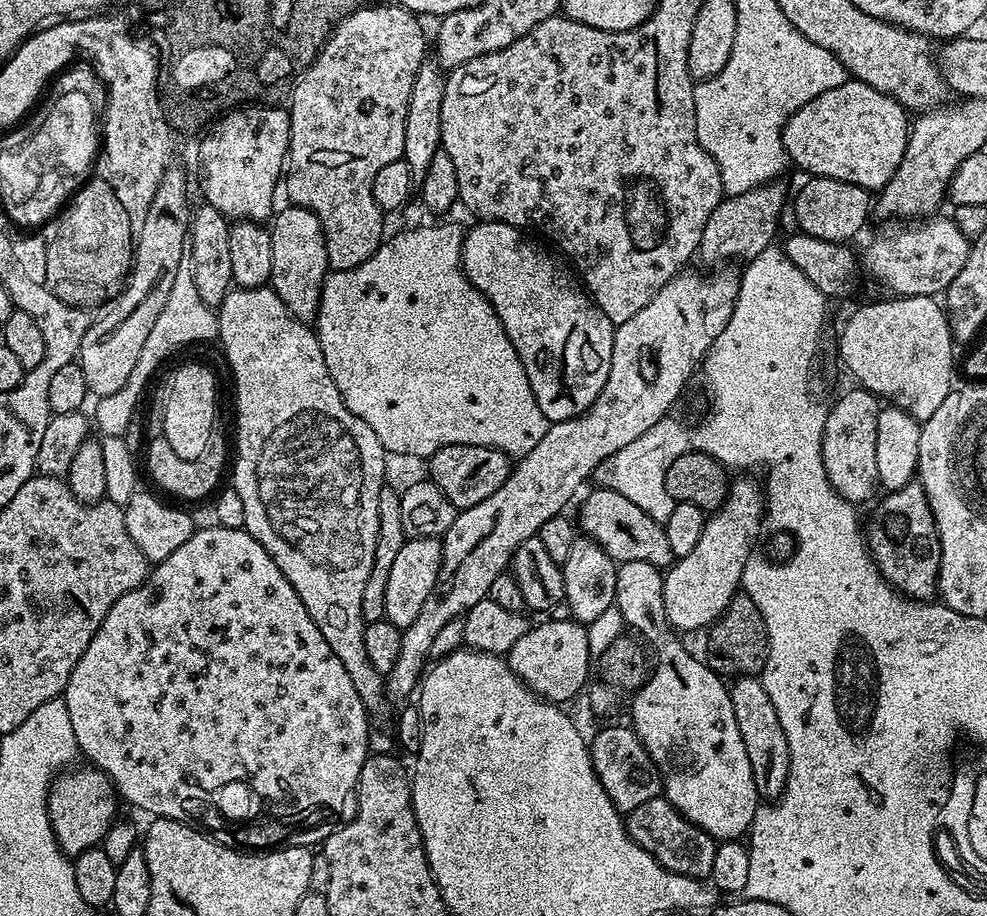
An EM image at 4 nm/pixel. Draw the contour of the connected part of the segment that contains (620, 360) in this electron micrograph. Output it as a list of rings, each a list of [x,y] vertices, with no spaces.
[[[685,270],[680,272],[634,318],[626,318],[626,322],[615,325],[613,334],[613,357],[610,358],[609,377],[606,378],[605,388],[598,394],[597,400],[583,415],[572,420],[549,423],[544,429],[542,438],[534,450],[515,461],[509,471],[506,482],[486,498],[486,502],[478,502],[478,506],[470,506],[457,511],[454,526],[446,530],[442,537],[444,553],[440,567],[440,581],[434,586],[430,598],[422,606],[422,611],[410,626],[406,626],[400,634],[402,650],[398,652],[398,662],[394,670],[386,674],[388,694],[393,701],[404,700],[408,695],[417,691],[426,665],[430,660],[430,646],[435,636],[446,626],[446,622],[459,620],[474,602],[485,599],[494,586],[494,578],[505,575],[512,555],[522,542],[532,536],[540,535],[540,527],[550,518],[561,515],[564,507],[572,500],[572,495],[583,486],[595,473],[596,467],[604,460],[609,460],[614,453],[622,450],[634,438],[642,438],[650,426],[657,424],[663,416],[673,411],[676,399],[684,392],[692,371],[701,367],[705,354],[710,346],[726,330],[726,322],[730,322],[730,314],[734,314],[734,306],[740,289],[740,276],[737,273],[716,270],[713,276],[703,276],[700,272]]]

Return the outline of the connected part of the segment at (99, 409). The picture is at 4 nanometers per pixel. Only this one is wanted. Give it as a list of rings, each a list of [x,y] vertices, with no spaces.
[[[186,254],[178,266],[178,274],[174,274],[174,286],[170,286],[170,295],[166,298],[166,306],[162,306],[162,314],[158,314],[158,319],[154,321],[150,335],[147,336],[146,342],[142,346],[142,354],[138,354],[138,362],[134,366],[134,371],[131,372],[130,378],[126,378],[126,386],[122,386],[122,390],[118,390],[118,394],[102,396],[95,401],[96,428],[101,432],[99,435],[101,437],[112,436],[108,441],[105,439],[102,444],[102,458],[106,462],[107,499],[123,506],[138,490],[136,460],[132,457],[127,442],[119,440],[116,436],[127,434],[128,427],[131,426],[132,419],[136,416],[136,407],[139,406],[140,399],[144,396],[144,387],[147,386],[148,379],[155,374],[156,367],[171,352],[176,352],[179,348],[186,347],[187,344],[200,344],[203,340],[215,341],[217,336],[217,313],[208,308],[206,302],[202,302],[202,298],[199,297],[198,290],[194,286],[192,258],[191,255]]]

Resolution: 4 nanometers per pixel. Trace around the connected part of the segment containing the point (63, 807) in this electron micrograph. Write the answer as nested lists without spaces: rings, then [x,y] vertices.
[[[73,767],[68,770],[73,772],[65,771],[57,775],[48,789],[48,817],[52,819],[52,829],[58,846],[69,858],[74,858],[88,848],[97,847],[108,833],[108,827],[118,816],[118,793],[108,775],[98,768],[83,767]]]

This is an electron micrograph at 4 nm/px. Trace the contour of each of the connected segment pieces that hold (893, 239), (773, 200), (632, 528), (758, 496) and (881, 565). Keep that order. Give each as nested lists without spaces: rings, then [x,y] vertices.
[[[933,215],[919,222],[901,223],[901,228],[888,228],[881,236],[876,236],[868,244],[864,256],[862,252],[862,268],[869,272],[884,288],[889,288],[893,297],[930,296],[939,297],[954,282],[958,270],[966,266],[966,258],[970,247],[970,238],[947,215]]]
[[[780,182],[763,184],[754,190],[746,190],[746,194],[737,196],[725,195],[718,206],[714,206],[714,214],[710,214],[706,222],[706,230],[702,230],[702,242],[698,249],[699,259],[704,259],[712,266],[724,266],[727,260],[752,260],[762,250],[773,247],[776,231],[781,231],[782,217],[785,215],[784,199],[788,196]]]
[[[599,486],[593,487],[593,489],[593,492],[588,496],[588,501],[580,508],[579,531],[587,539],[602,546],[602,550],[606,550],[606,554],[610,554],[610,558],[615,560],[617,565],[626,562],[650,562],[655,568],[667,569],[673,563],[674,557],[670,550],[670,541],[666,539],[663,523],[659,519],[656,521],[652,512],[643,512],[638,506],[634,506],[634,502],[630,502],[630,498],[623,497],[616,490]]]
[[[733,479],[728,485],[728,499],[704,521],[702,538],[690,554],[679,557],[664,572],[666,618],[677,633],[696,632],[707,624],[715,625],[728,603],[741,591],[740,579],[746,562],[753,555],[760,524],[766,520],[766,501],[761,485],[752,480]]]
[[[911,482],[897,492],[881,495],[875,504],[872,517],[866,520],[866,547],[872,553],[876,568],[897,592],[909,600],[931,601],[938,592],[940,539],[922,486]]]

